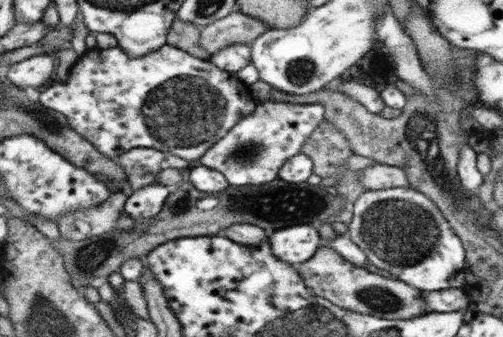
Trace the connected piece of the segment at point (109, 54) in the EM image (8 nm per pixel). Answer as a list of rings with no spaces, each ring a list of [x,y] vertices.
[[[168,43],[160,50],[137,58],[129,57],[125,49],[119,47],[89,50],[73,64],[67,83],[42,89],[38,100],[41,105],[63,114],[71,129],[113,161],[135,147],[157,149],[187,161],[199,160],[240,119],[252,114],[257,105],[250,87],[241,83],[235,73],[217,68],[211,60],[189,55]]]

